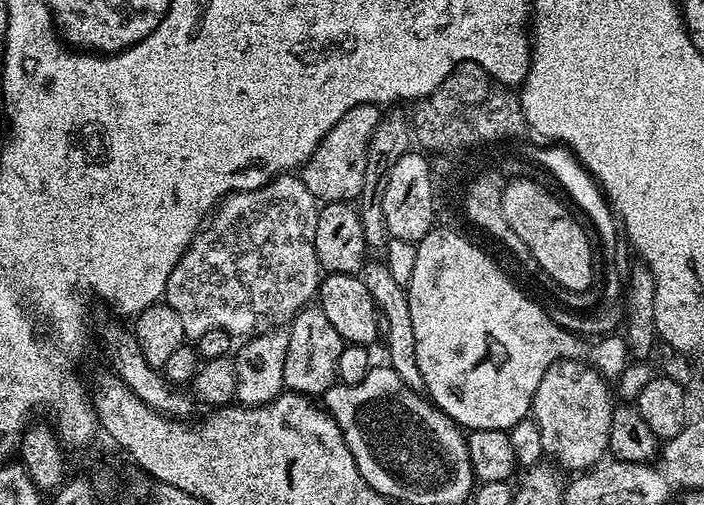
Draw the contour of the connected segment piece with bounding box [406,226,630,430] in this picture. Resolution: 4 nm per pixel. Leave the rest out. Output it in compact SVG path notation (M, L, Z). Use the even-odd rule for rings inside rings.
M433 226L426 235L416 244L416 253L418 258L414 262L414 275L410 277L410 282L406 286L408 301L410 302L410 318L414 322L414 346L418 346L418 370L424 379L424 387L427 395L433 404L440 408L456 424L465 430L498 430L499 428L511 430L520 420L529 415L532 407L532 399L538 390L538 382L542 382L542 374L552 364L557 364L560 360L579 360L587 362L595 368L605 381L612 382L619 377L624 368L630 363L630 353L623 335L615 334L605 335L603 338L593 339L592 349L588 349L585 342L579 335L567 332L566 329L555 325L551 320L549 313L543 308L540 309L482 249L476 244L471 244L460 232L451 232L448 228Z

